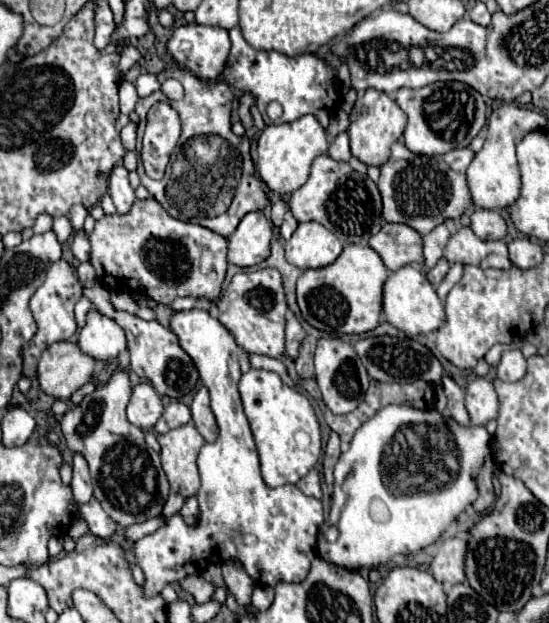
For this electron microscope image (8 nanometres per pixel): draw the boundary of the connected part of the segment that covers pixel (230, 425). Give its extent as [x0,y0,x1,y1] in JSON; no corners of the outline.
[136,309,324,595]

